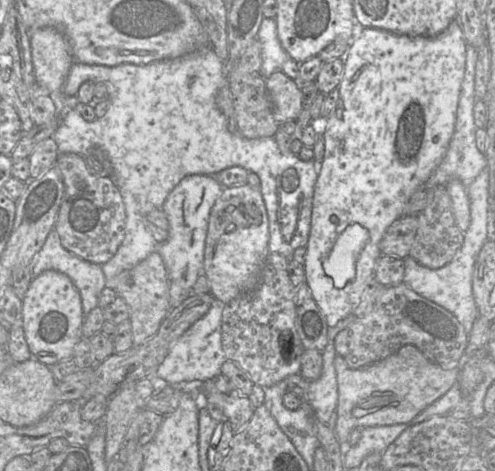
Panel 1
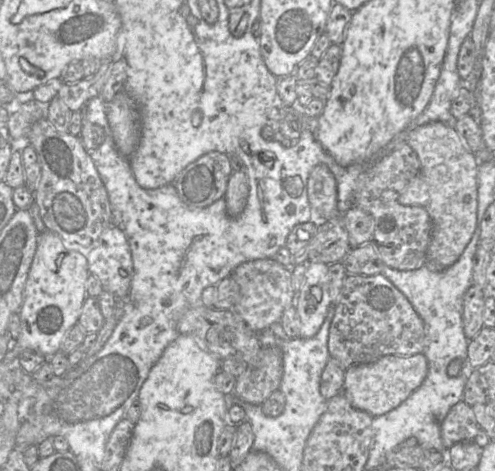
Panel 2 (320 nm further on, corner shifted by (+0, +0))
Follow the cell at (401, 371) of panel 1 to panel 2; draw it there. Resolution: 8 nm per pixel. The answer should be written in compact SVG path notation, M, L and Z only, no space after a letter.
M423 353L410 356L385 355L373 362L347 368L342 393L353 407L373 417L380 416L406 400L422 384L427 372L428 361Z

